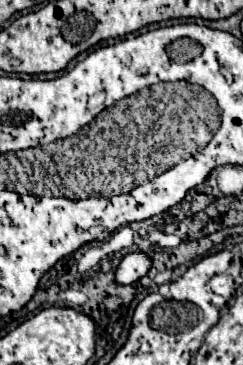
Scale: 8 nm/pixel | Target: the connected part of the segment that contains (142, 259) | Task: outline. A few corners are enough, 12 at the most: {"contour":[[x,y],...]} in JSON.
{"contour":[[144,252],[128,254],[116,268],[116,284],[136,284],[152,268]]}

